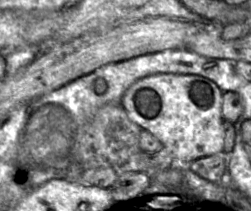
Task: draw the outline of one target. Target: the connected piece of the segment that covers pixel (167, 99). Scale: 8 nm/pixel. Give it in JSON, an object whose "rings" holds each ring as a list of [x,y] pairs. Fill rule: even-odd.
{"rings":[[[162,73],[133,83],[123,94],[121,104],[129,119],[153,134],[177,162],[190,164],[224,149],[222,95],[216,83],[200,75]]]}

